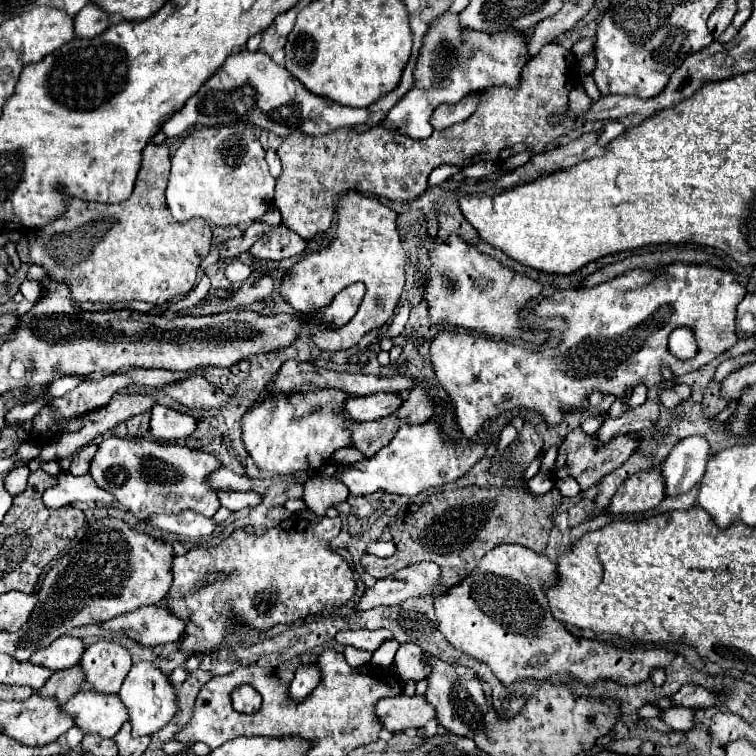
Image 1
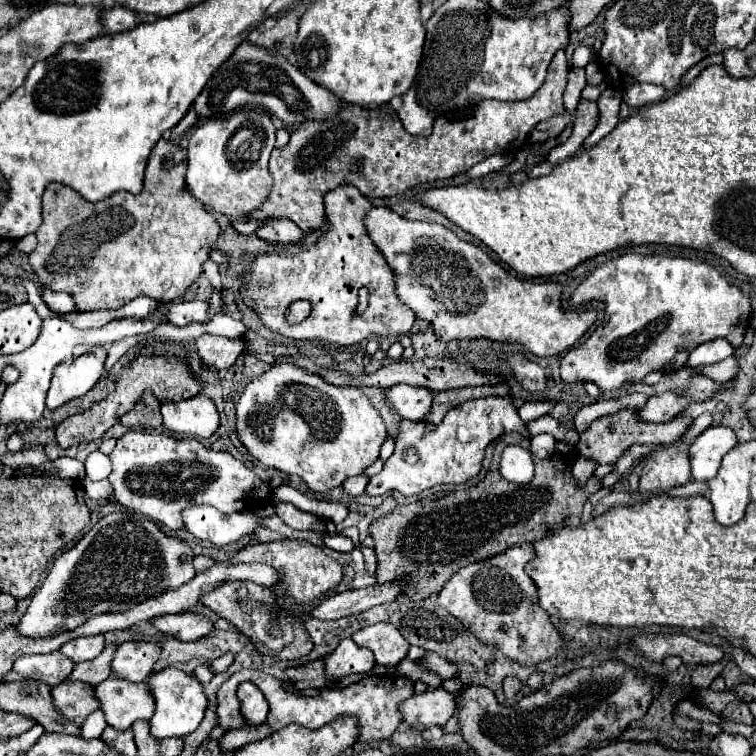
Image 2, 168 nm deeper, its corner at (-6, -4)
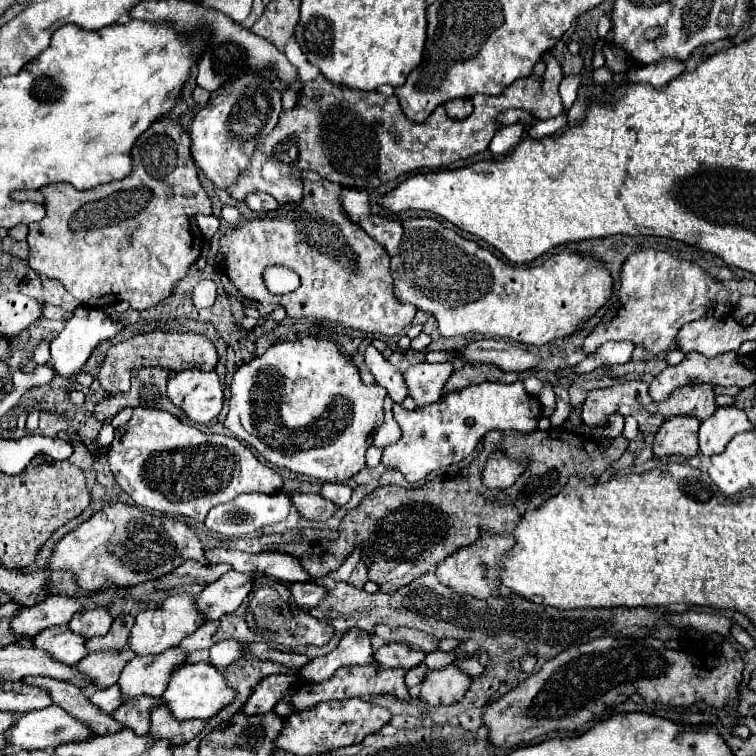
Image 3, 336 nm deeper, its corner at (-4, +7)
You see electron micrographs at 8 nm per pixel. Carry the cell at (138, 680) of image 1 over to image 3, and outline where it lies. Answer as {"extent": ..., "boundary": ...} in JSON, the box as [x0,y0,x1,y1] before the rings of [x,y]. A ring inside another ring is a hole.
{"extent":[162,662,236,720],"boundary":[[[184,662],[170,676],[168,688],[162,694],[162,706],[168,708],[168,712],[176,720],[192,720],[192,718],[208,720],[210,716],[220,712],[226,704],[230,704],[234,696],[236,692],[226,684],[224,676],[214,666],[210,666],[208,662]]]}

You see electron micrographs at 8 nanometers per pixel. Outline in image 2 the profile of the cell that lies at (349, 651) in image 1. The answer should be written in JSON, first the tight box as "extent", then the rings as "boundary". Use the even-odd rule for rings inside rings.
{"extent":[324,639,374,685],"boundary":[[[342,639],[334,653],[324,657],[324,673],[330,685],[352,673],[368,673],[374,665],[372,651],[356,645],[352,639]]]}

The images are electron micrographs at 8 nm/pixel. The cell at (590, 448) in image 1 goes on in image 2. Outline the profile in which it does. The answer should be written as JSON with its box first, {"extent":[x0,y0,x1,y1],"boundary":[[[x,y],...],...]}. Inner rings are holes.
{"extent":[578,409,694,465],"boundary":[[[620,409],[614,415],[606,415],[596,419],[582,435],[580,435],[580,443],[578,443],[578,451],[584,457],[596,459],[600,465],[614,465],[618,461],[618,457],[634,443],[638,445],[672,445],[674,441],[678,441],[694,423],[692,417],[686,415],[678,415],[666,423],[648,423],[642,421],[638,411],[632,409]]]}

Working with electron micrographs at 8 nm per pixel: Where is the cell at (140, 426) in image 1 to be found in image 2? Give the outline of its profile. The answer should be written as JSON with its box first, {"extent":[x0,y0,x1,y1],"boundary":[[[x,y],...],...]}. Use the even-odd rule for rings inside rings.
{"extent":[120,389,162,429],"boundary":[[[146,389],[138,405],[134,405],[132,411],[124,413],[120,417],[120,423],[126,427],[142,427],[142,429],[158,429],[162,427],[162,413],[160,413],[160,401],[154,397],[152,391]]]}

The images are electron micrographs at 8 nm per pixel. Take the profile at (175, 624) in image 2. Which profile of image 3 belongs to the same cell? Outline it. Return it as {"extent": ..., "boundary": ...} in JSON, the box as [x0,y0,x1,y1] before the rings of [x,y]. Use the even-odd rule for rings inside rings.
{"extent":[196,570,252,620],"boundary":[[[230,570],[196,596],[196,610],[202,612],[204,620],[218,620],[224,614],[232,614],[248,596],[250,586],[252,572],[240,574]]]}

